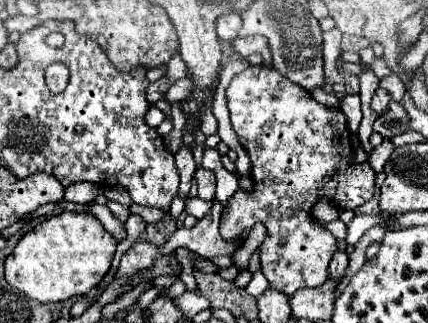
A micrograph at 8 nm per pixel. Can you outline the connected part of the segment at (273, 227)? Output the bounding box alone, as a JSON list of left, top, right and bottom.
[221,66,375,296]

